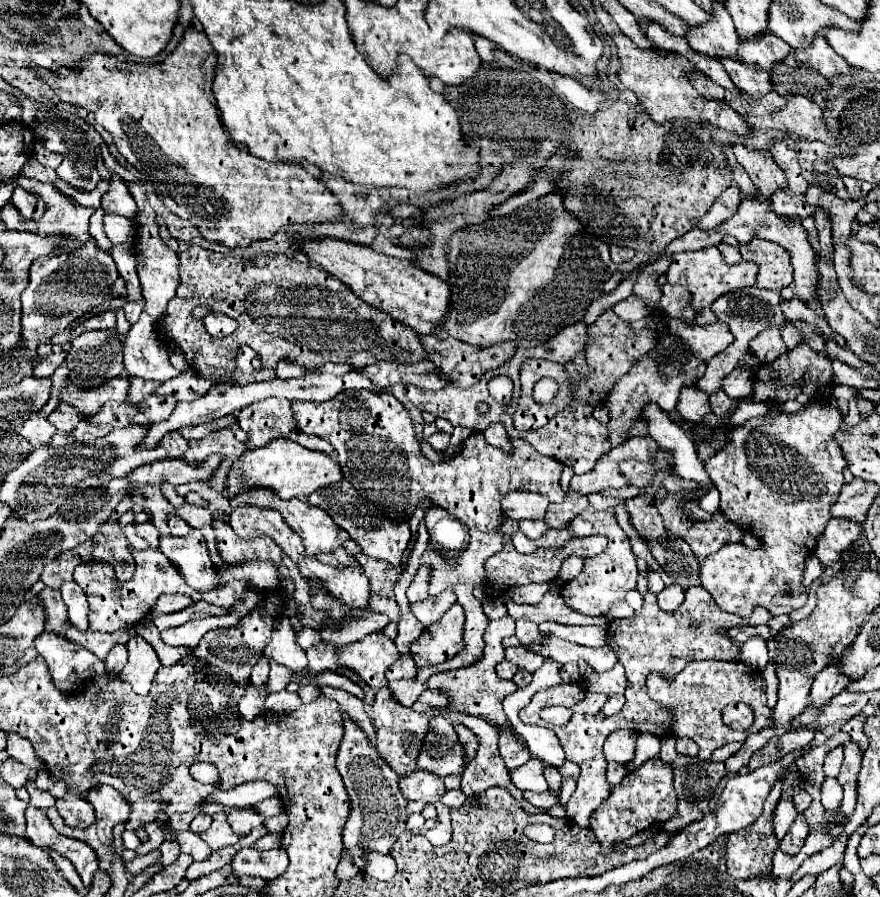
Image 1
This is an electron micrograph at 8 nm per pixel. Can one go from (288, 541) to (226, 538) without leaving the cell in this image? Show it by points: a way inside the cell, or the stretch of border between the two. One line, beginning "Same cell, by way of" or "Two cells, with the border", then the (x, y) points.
Two cells, with the border (228, 522), (235, 531), (235, 534), (239, 535), (239, 538), (269, 537), (272, 541), (275, 541), (275, 544), (281, 547), (282, 552)

